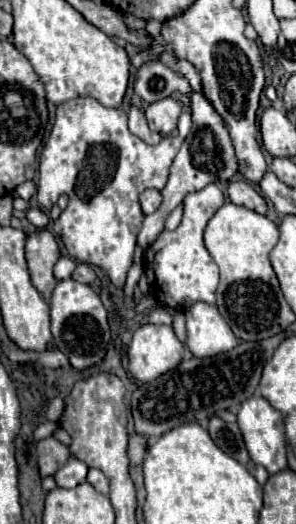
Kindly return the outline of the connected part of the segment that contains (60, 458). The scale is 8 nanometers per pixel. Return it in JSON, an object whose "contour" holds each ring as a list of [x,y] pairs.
{"contour":[[[54,437],[38,441],[36,451],[38,451],[38,467],[42,477],[54,475],[70,459],[70,449],[60,441],[56,441]]]}

